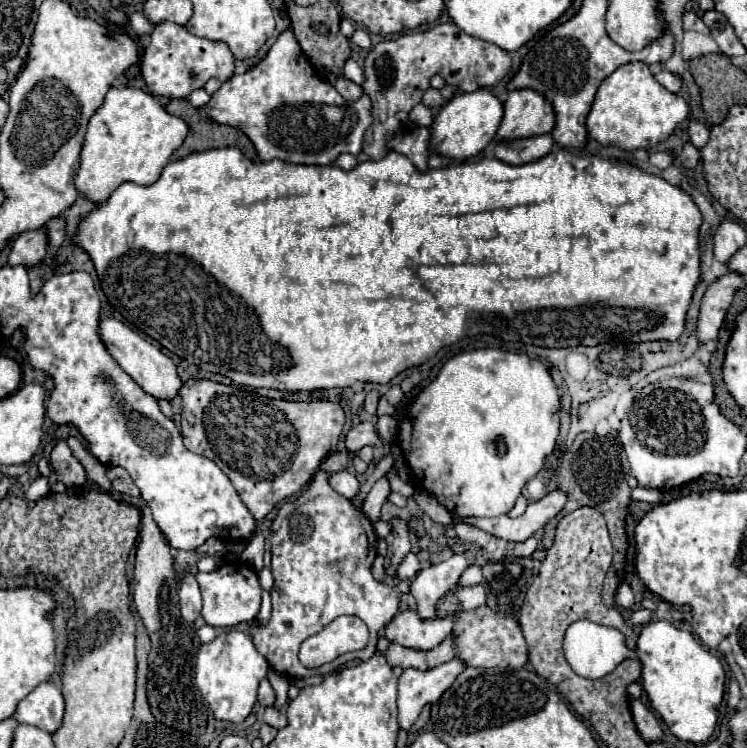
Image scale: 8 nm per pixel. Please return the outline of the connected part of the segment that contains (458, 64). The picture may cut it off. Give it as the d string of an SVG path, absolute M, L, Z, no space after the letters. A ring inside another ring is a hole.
M453 22L437 24L431 30L405 34L393 40L383 40L371 48L363 62L363 92L371 98L373 124L363 136L363 152L371 160L381 160L389 150L387 142L391 136L407 126L407 116L415 104L421 102L425 90L429 90L431 76L439 74L447 84L459 88L461 92L473 92L483 86L493 86L503 82L509 74L511 58L505 50L485 40L465 34ZM385 100L385 114L383 114Z

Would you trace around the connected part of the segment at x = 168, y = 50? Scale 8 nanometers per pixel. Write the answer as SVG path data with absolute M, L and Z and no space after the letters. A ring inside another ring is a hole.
M163 22L155 26L151 42L141 58L141 74L147 82L147 88L157 96L169 98L187 98L193 90L203 88L205 82L211 78L227 82L233 76L233 72L235 58L229 46L225 46L225 42L213 42L207 38L193 36L183 26L173 22Z

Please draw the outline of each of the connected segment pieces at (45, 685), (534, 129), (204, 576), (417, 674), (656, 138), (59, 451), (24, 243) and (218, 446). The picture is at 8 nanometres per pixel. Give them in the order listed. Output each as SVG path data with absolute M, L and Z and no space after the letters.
M41 682L19 704L13 718L21 724L37 726L45 732L55 732L61 726L65 712L65 700L61 690L53 682Z
M529 88L513 90L503 104L503 120L497 130L497 138L531 138L551 132L553 126L555 112L541 94Z
M225 564L213 572L197 572L197 582L203 596L203 618L209 626L229 628L239 622L251 622L261 608L261 586L257 572L249 566Z
M453 658L441 666L429 670L405 668L399 678L399 698L397 698L397 722L403 730L409 730L421 708L425 704L433 704L441 698L441 694L455 682L455 678L463 672L465 662Z
M629 62L609 74L595 96L593 108L587 116L589 136L605 146L617 146L625 152L639 148L655 148L659 142L675 130L679 122L687 118L687 102L663 88L651 74L649 66L643 62Z
M57 440L55 448L51 450L49 464L51 464L53 472L57 474L57 478L67 486L81 486L87 480L83 466L79 464L77 458L73 458L65 440Z
M27 230L13 240L13 248L9 252L11 266L39 266L45 258L47 238L43 230Z
M187 380L181 390L183 410L181 410L181 434L187 450L211 458L231 480L239 498L251 510L251 514L261 520L271 512L283 498L299 492L319 468L321 460L337 448L345 412L341 404L329 400L311 400L311 402L289 402L265 398L257 392L227 386L213 380Z

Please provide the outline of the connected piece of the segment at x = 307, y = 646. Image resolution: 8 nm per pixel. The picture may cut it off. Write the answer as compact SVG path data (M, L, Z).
M339 616L329 626L325 626L325 630L309 636L299 650L301 664L305 668L317 668L345 652L364 648L368 640L368 628L359 619L356 616Z

